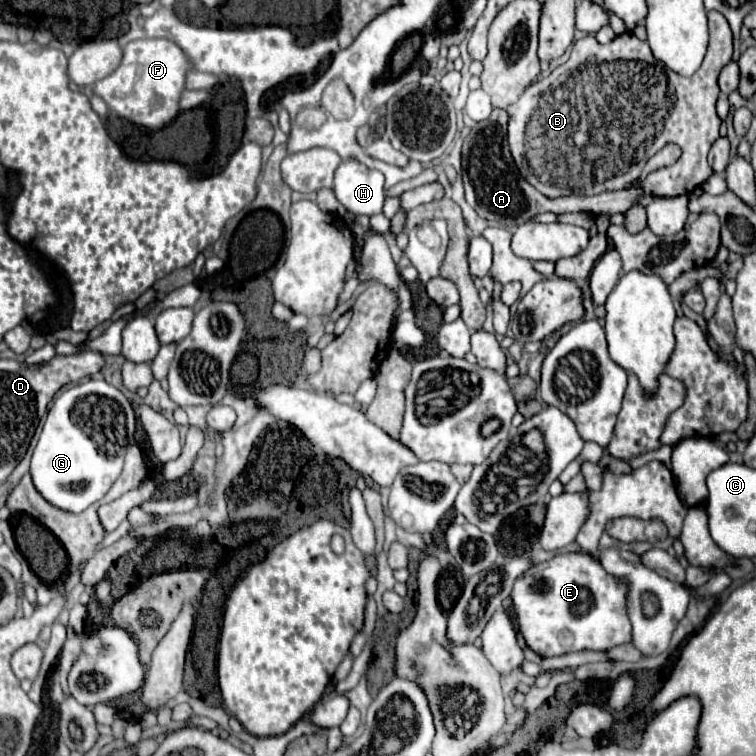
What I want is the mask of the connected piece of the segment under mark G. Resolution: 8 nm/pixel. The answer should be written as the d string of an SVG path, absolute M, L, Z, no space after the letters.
M88 380L62 392L48 410L30 462L30 476L40 496L70 514L80 514L90 504L102 500L122 472L130 444L126 430L128 414L134 416L130 400L104 380Z

